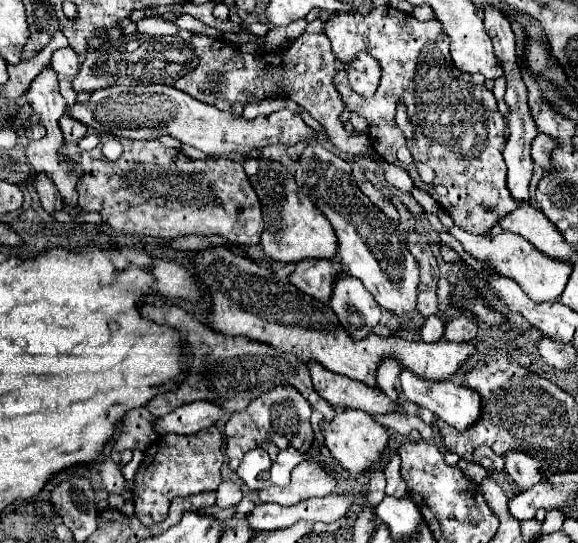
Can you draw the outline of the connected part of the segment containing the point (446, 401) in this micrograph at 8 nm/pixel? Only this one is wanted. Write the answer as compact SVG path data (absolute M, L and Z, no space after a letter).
M403 368L401 370L401 394L411 402L429 408L431 412L435 412L435 416L445 420L455 430L467 430L467 426L471 426L471 422L475 422L475 418L479 418L479 396L477 396L477 392L471 388L465 388L461 384L453 384L451 380L431 382L431 380L419 378L417 374L411 374L411 370Z

